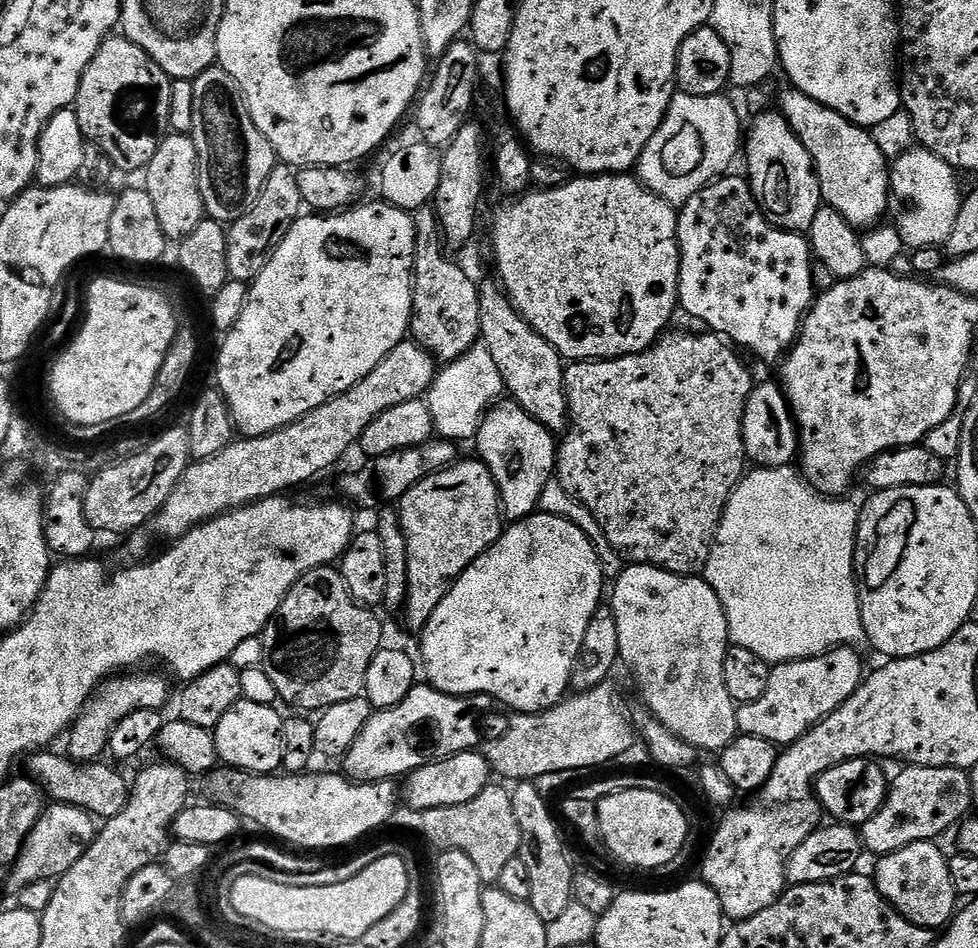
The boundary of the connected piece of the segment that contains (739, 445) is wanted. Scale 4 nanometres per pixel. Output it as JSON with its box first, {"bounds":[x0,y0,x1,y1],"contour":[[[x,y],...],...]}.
{"bounds":[554,332,754,577],"contour":[[[671,332],[661,335],[655,345],[645,352],[635,352],[632,356],[616,356],[612,360],[581,360],[565,367],[564,393],[568,399],[569,425],[558,444],[554,476],[562,482],[562,486],[566,486],[575,500],[582,502],[582,506],[586,506],[586,510],[594,514],[598,526],[602,526],[602,534],[606,534],[610,546],[614,546],[614,550],[625,561],[648,564],[676,575],[699,577],[708,565],[710,550],[716,541],[716,531],[728,499],[739,484],[740,477],[746,472],[742,418],[754,387],[754,379],[748,373],[747,366],[735,356],[737,353],[721,337],[715,334],[695,336],[692,332]]]}

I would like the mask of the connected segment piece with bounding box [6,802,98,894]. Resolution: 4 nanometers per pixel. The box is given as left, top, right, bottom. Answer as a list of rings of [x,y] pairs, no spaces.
[[[49,803],[38,818],[34,830],[28,836],[25,836],[24,849],[20,851],[20,856],[16,859],[15,864],[11,865],[10,871],[7,873],[7,887],[12,887],[13,893],[19,894],[21,890],[34,882],[64,876],[66,870],[70,870],[70,866],[74,866],[74,862],[78,862],[78,858],[82,858],[82,854],[86,854],[86,850],[95,842],[97,831],[98,824],[91,812],[69,804]]]

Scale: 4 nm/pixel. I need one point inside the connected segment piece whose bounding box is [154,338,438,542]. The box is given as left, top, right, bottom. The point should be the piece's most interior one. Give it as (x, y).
(250, 469)

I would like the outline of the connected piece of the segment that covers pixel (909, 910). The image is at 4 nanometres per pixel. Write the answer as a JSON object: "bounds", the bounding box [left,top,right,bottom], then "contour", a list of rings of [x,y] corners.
{"bounds":[874,840,958,930],"contour":[[[923,840],[902,846],[902,850],[879,857],[875,861],[874,871],[876,889],[882,898],[886,898],[886,902],[890,902],[890,906],[894,906],[902,918],[914,922],[914,926],[933,930],[943,929],[958,911],[954,882],[950,882],[948,856],[938,845],[931,840]]]}

